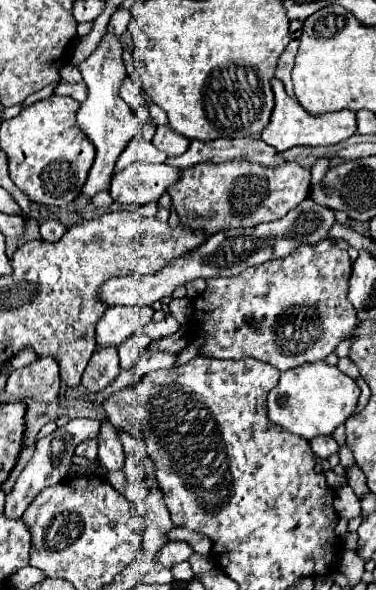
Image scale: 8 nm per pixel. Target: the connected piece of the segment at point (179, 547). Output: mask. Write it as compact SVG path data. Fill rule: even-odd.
M176 540L176 542L168 542L162 550L160 550L160 554L158 554L158 562L162 562L164 566L174 566L174 564L178 564L178 562L184 562L184 560L188 560L190 556L192 556L192 546L188 544L188 542L184 542L184 540Z

